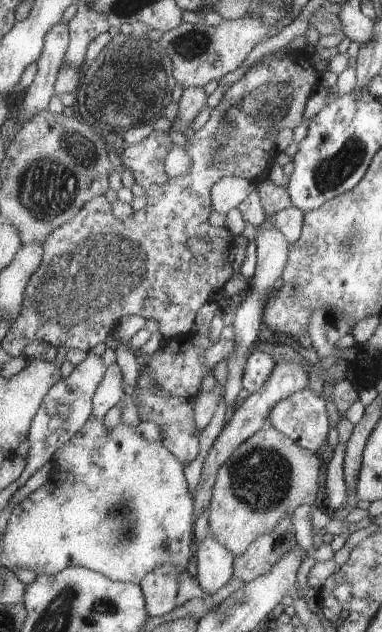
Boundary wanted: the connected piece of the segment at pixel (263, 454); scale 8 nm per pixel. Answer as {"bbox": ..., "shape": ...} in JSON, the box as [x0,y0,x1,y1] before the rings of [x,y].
{"bbox":[210,425,321,557],"shape":[[[269,425],[268,427],[263,428],[261,431],[258,431],[251,439],[248,439],[241,447],[237,448],[237,451],[223,464],[223,467],[219,470],[218,478],[216,484],[214,485],[214,492],[212,495],[212,504],[210,507],[210,531],[211,533],[223,544],[229,551],[232,551],[235,557],[243,555],[252,545],[253,542],[256,542],[262,535],[273,533],[274,529],[277,527],[277,524],[287,516],[293,515],[297,507],[305,505],[307,503],[309,506],[313,505],[319,497],[319,477],[321,477],[321,459],[317,457],[315,452],[306,450],[302,448],[296,440],[291,439],[288,435],[281,433],[275,426]]]}

